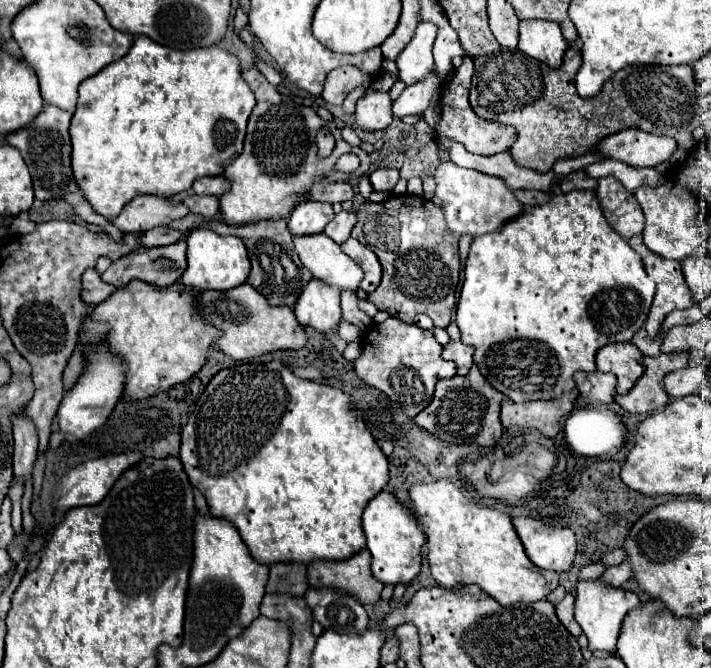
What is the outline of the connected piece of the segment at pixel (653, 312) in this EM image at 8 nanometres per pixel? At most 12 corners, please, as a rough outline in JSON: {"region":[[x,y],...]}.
{"region":[[641,234],[629,246],[641,256],[657,292],[645,320],[651,340],[673,310],[693,306],[681,262],[649,252]]}

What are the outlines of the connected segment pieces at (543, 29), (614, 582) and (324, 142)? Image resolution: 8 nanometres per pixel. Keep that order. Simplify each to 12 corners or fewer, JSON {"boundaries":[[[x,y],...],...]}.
{"boundaries":[[[521,20],[519,50],[559,68],[569,44],[551,20]],[[629,562],[607,568],[599,578],[603,584],[621,588],[631,578]],[[325,128],[317,134],[317,146],[323,156],[335,146],[333,136]]]}

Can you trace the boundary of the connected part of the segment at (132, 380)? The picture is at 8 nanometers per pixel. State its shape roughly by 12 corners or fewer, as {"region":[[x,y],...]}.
{"region":[[133,280],[93,308],[123,400],[189,380],[219,330]]}

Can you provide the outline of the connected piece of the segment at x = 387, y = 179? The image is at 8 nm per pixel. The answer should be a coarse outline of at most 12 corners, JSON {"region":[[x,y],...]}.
{"region":[[379,168],[369,174],[375,192],[391,192],[399,170]]}

